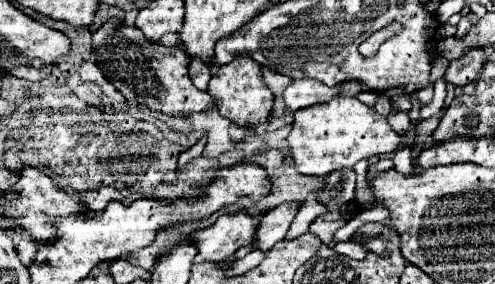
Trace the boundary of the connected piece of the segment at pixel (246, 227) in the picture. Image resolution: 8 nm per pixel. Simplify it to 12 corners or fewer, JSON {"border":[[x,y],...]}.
{"border":[[221,216],[193,232],[195,264],[223,262],[253,240],[261,216]]}

